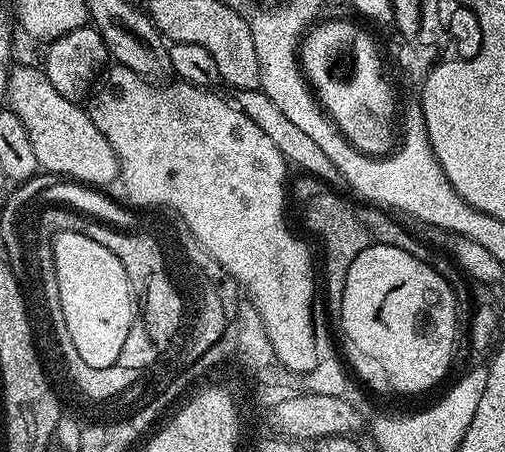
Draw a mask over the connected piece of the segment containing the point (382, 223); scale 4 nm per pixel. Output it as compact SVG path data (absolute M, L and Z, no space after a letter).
M307 175L300 176L300 181L293 185L293 193L299 197L307 197L303 201L303 206L300 207L299 213L303 216L303 221L312 229L313 232L319 233L319 237L323 240L323 269L327 272L327 289L334 295L342 294L343 284L345 283L345 275L349 271L349 267L353 263L353 259L357 259L357 255L361 255L361 251L365 251L365 247L370 245L396 245L402 249L407 249L414 257L426 258L428 256L428 246L422 240L418 241L409 230L403 225L398 225L393 218L390 217L390 212L384 211L379 207L372 207L367 203L360 203L358 200L350 199L346 201L339 193L330 193L330 188L319 187L316 193L311 193L312 178Z

